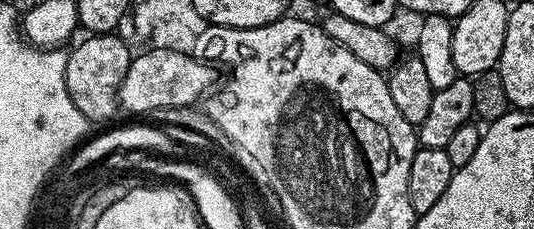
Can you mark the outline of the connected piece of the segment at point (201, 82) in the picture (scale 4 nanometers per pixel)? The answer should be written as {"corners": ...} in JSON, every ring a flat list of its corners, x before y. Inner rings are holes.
{"corners":[[148,48,148,53,132,56,129,71,119,88,119,109,127,113,151,113,154,109,171,109,174,105,191,105,199,96,212,92,214,64,199,60,190,53]]}

